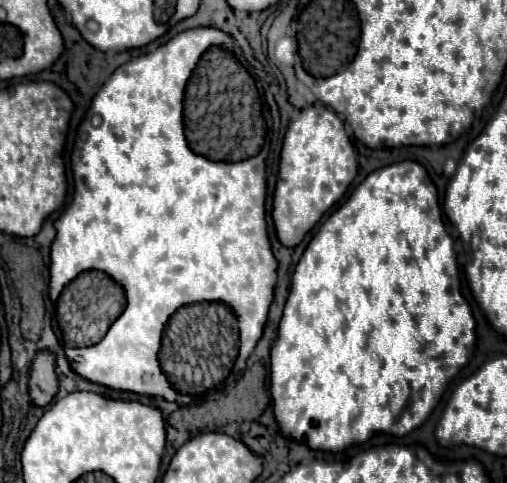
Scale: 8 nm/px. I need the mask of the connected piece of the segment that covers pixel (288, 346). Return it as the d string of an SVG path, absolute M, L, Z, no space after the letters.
M402 161L372 171L356 189L354 193L342 203L320 227L320 231L308 243L302 259L296 265L290 295L284 307L284 315L278 327L278 339L270 351L270 395L274 415L278 419L280 429L290 435L292 439L308 443L312 449L322 451L342 451L350 445L364 443L372 437L374 431L386 431L396 435L406 435L418 425L426 421L430 411L438 405L446 383L454 377L454 367L464 367L470 357L470 349L474 345L474 315L472 307L462 297L460 287L460 273L456 263L454 241L448 235L442 219L442 211L438 205L436 185L432 183L428 171L416 161Z

